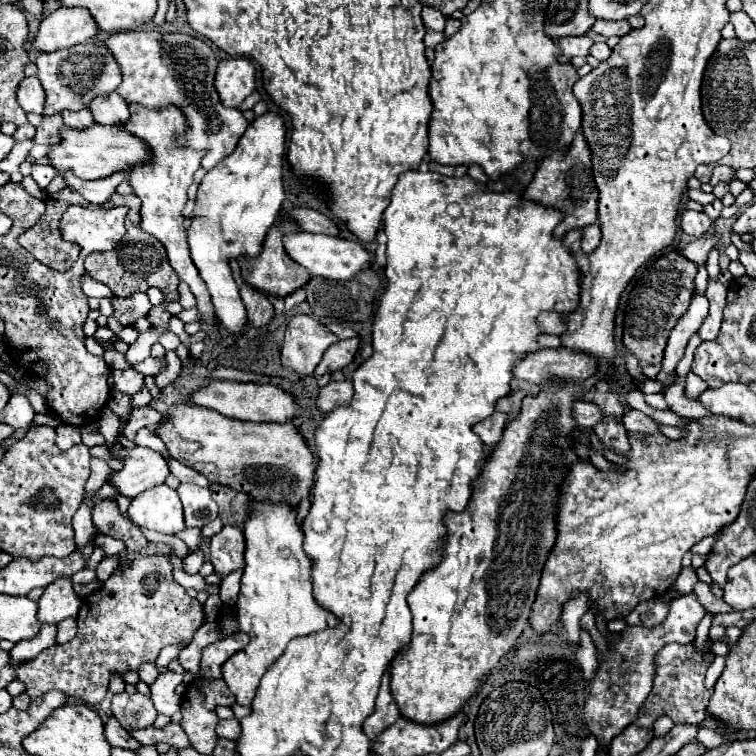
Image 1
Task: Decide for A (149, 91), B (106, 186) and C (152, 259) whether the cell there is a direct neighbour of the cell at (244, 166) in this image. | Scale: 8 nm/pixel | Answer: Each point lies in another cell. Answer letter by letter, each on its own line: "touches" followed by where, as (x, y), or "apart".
A: touches (232, 150)
B: apart
C: apart

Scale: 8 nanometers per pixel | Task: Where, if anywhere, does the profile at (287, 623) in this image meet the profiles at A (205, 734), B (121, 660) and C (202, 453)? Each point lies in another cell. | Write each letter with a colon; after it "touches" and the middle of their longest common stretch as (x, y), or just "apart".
A: touches (229, 689)
B: apart
C: touches (275, 502)

